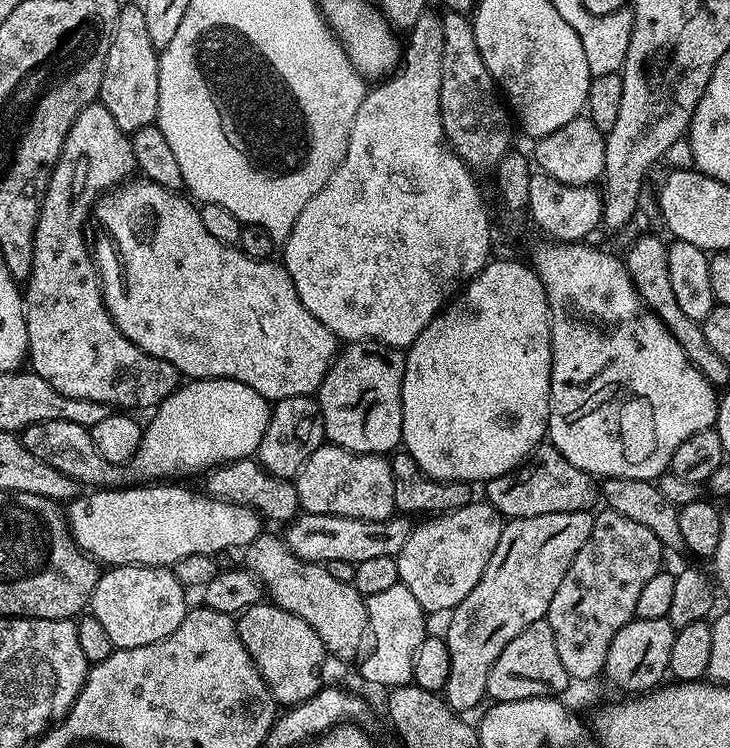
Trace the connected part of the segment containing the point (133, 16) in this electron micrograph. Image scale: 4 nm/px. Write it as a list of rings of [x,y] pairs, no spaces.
[[[121,3],[120,13],[114,22],[114,34],[110,38],[110,50],[106,54],[106,66],[100,83],[99,103],[114,114],[120,131],[131,134],[146,124],[153,123],[158,106],[158,74],[160,58],[146,31],[146,14],[139,3]]]

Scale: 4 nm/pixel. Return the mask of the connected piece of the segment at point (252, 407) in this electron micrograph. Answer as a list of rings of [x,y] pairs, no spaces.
[[[189,379],[156,405],[151,413],[152,421],[144,428],[136,456],[130,461],[130,469],[142,478],[166,478],[180,472],[204,472],[207,468],[216,470],[236,460],[255,457],[260,450],[262,434],[266,434],[269,415],[270,401],[242,382]]]

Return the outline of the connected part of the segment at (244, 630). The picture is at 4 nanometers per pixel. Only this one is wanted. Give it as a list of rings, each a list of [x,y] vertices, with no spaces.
[[[261,602],[247,608],[239,617],[240,637],[266,682],[272,699],[280,706],[295,706],[309,700],[320,691],[320,671],[324,668],[326,653],[322,638],[302,618],[282,610],[271,602]]]

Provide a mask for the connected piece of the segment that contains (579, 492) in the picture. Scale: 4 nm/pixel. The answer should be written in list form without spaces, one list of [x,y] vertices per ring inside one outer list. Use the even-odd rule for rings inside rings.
[[[551,446],[537,447],[525,463],[506,476],[487,481],[486,488],[487,503],[497,508],[505,518],[534,518],[538,514],[587,512],[593,507],[591,504],[598,500],[598,484],[593,476],[574,466],[558,449]]]

